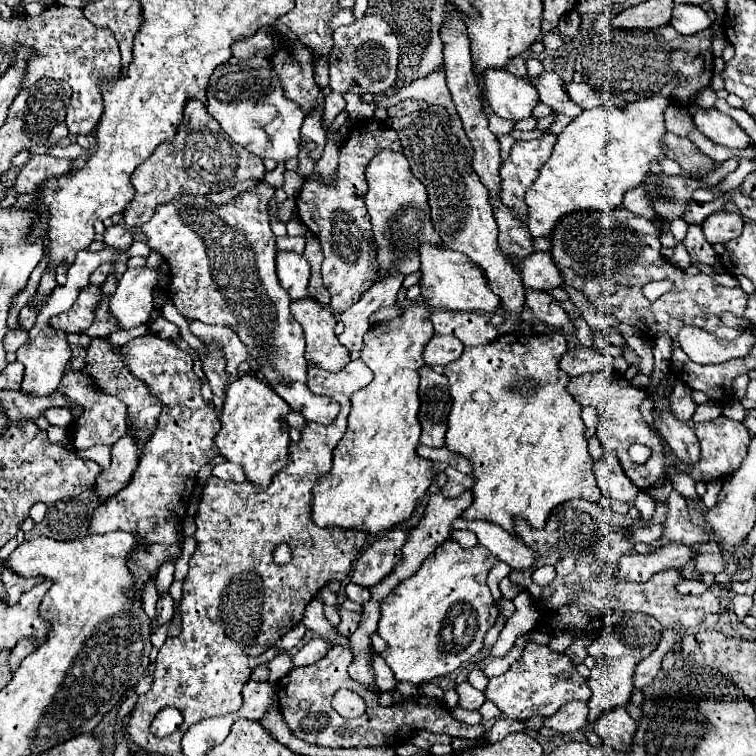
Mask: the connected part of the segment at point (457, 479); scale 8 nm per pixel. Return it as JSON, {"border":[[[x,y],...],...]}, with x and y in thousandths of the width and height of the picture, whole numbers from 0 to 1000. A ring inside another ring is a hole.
{"border":[[[591,616],[591,619],[589,619],[589,627],[591,627],[594,638],[583,646],[586,656],[591,656],[591,659],[602,659],[602,656],[607,656],[612,648],[626,646],[626,638],[628,638],[628,635],[626,635],[626,630],[612,627],[612,624],[607,624],[607,622],[597,619],[597,616]]]}

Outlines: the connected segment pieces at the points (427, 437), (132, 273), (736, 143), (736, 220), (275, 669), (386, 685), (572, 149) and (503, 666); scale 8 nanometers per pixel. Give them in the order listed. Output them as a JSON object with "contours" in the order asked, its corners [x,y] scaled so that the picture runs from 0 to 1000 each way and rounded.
{"contours":[[[[560,484],[554,489],[554,497],[557,497],[554,558],[560,566],[557,587],[581,593],[586,590],[586,577],[591,569],[591,550],[597,542],[594,508],[586,495],[573,492],[567,484]]],[[[168,354],[147,392],[144,410],[163,437],[194,429],[202,413],[202,384],[218,368],[213,354]]],[[[946,143],[922,146],[917,153],[917,161],[925,169],[925,175],[930,175],[946,190],[954,190],[954,193],[962,193],[970,198],[985,198],[993,193],[988,175],[980,172],[978,164],[967,153],[951,148]]],[[[951,278],[943,280],[933,294],[930,294],[930,307],[938,323],[959,323],[975,312],[980,312],[983,304],[983,288],[970,280],[970,278]]],[[[372,865],[372,868],[364,868],[358,876],[356,876],[356,884],[358,884],[358,894],[356,894],[356,902],[369,902],[372,894],[377,894],[388,878],[385,878],[385,870],[380,865]]],[[[488,862],[488,873],[491,873],[491,881],[496,886],[496,907],[504,913],[504,915],[512,915],[512,913],[520,913],[525,899],[517,894],[517,884],[512,884],[512,876],[499,865],[499,862]]],[[[898,101],[869,124],[827,135],[824,140],[771,146],[742,172],[729,209],[718,217],[713,235],[694,254],[694,267],[700,272],[697,299],[705,315],[726,315],[734,294],[750,280],[774,275],[808,280],[821,272],[827,254],[851,241],[861,214],[874,214],[882,206],[874,188],[882,177],[877,148],[888,140],[888,122],[896,108]]],[[[692,839],[692,841],[687,841],[687,844],[681,847],[681,854],[673,860],[673,865],[671,865],[668,870],[649,870],[649,868],[647,868],[642,876],[636,876],[642,892],[644,892],[647,897],[665,892],[681,873],[687,873],[687,868],[689,868],[689,862],[692,862],[692,857],[694,857],[697,849],[700,849],[700,841]]]]}

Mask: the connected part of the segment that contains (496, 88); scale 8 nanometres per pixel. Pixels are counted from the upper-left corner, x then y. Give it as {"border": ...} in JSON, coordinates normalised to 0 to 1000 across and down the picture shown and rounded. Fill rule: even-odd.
{"border":[[[665,90],[642,93],[636,98],[639,124],[644,140],[663,156],[689,159],[702,153],[702,143],[713,135],[710,119],[697,108]]]}

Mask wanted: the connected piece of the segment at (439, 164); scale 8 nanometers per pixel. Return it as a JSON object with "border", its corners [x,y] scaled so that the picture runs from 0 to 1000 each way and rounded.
{"border":[[[565,140],[562,146],[554,146],[549,151],[538,151],[530,156],[517,156],[517,169],[528,177],[530,190],[533,190],[533,204],[541,212],[544,228],[546,233],[562,243],[565,257],[567,257],[567,272],[570,272],[570,291],[573,299],[578,304],[578,310],[586,315],[586,325],[612,333],[615,339],[623,341],[623,347],[628,347],[631,352],[639,354],[649,384],[663,394],[663,405],[673,413],[689,413],[692,402],[694,402],[694,378],[692,370],[687,365],[687,360],[681,357],[681,352],[665,339],[665,333],[660,333],[660,323],[657,323],[657,296],[649,280],[649,270],[647,270],[647,254],[644,246],[634,238],[631,230],[626,230],[623,214],[618,209],[618,201],[612,196],[612,190],[607,188],[607,183],[602,180],[602,175],[597,172],[597,153],[591,148],[589,140]]]}

